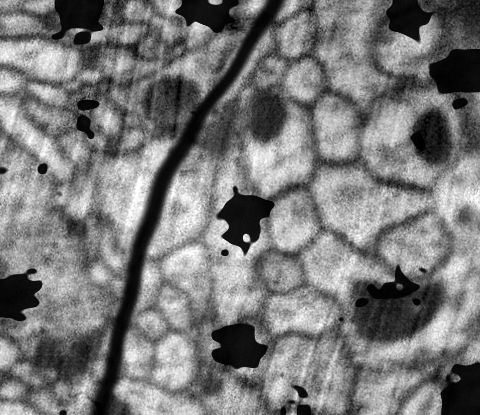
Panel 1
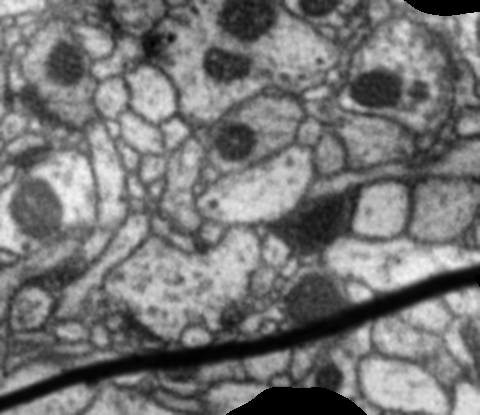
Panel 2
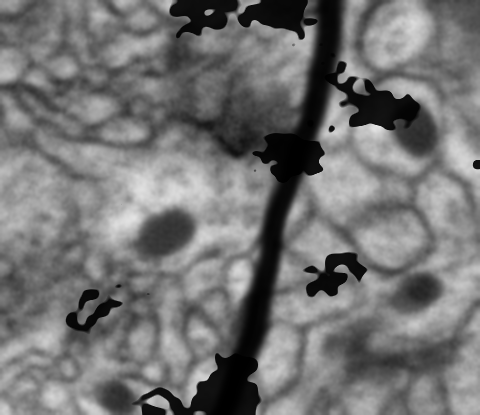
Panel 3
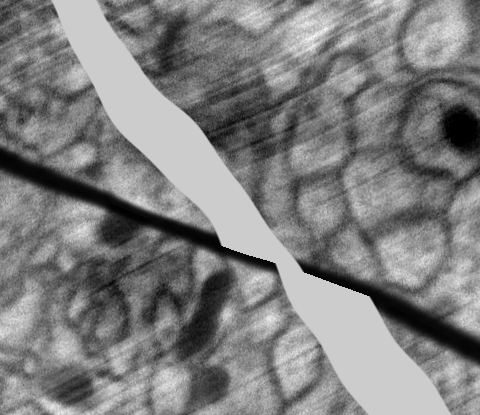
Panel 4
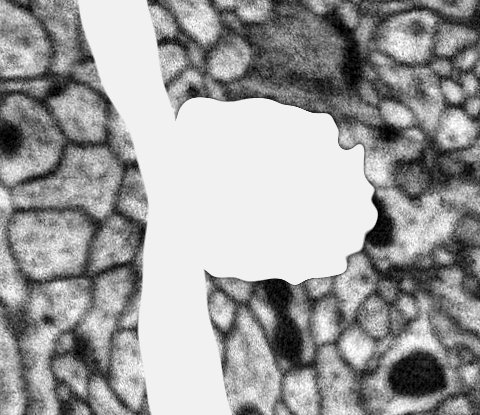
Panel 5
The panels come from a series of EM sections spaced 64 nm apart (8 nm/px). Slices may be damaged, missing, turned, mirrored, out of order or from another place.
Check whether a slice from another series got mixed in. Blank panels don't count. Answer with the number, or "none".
2

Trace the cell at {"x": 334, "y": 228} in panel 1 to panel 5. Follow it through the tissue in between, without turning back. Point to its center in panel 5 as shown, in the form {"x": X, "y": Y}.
{"x": 86, "y": 179}

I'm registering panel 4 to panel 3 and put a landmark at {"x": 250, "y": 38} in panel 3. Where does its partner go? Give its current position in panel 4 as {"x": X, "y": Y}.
{"x": 243, "y": 37}

